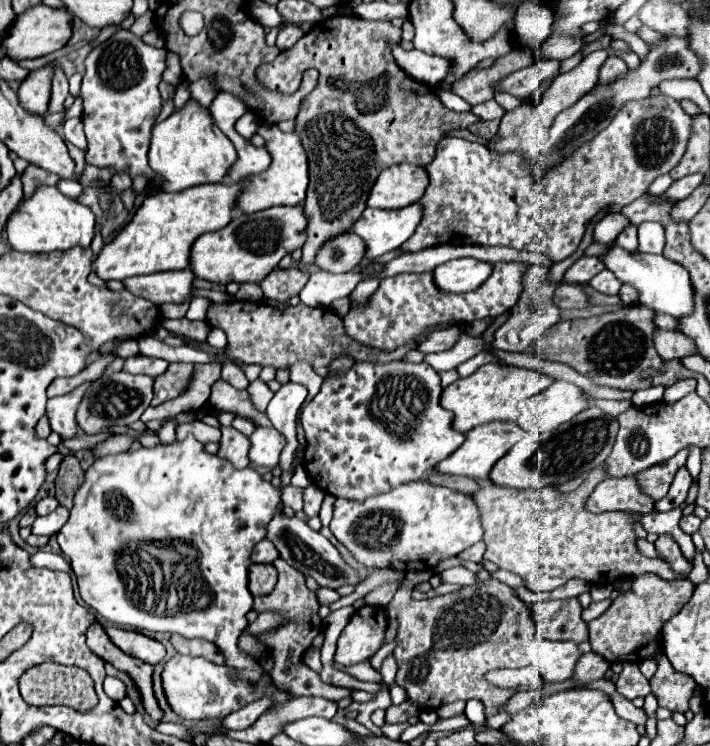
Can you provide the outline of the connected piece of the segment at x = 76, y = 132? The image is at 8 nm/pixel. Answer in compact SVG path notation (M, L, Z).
M68 119L64 125L62 125L62 133L64 133L64 139L70 141L72 145L76 145L78 149L86 149L86 137L84 137L84 131L82 131L82 121L80 119Z

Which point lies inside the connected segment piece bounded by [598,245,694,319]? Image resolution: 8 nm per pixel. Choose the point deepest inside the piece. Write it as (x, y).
(664, 286)

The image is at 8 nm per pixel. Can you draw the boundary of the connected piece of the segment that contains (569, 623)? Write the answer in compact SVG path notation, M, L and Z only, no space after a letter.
M578 599L542 601L530 605L532 621L536 625L536 637L550 641L574 641L588 639L586 623L582 621L582 607Z

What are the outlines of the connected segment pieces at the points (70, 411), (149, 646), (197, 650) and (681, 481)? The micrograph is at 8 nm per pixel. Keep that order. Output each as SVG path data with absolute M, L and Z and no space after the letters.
M84 383L84 385L80 385L78 389L74 389L68 395L48 399L46 415L50 419L50 427L62 439L72 439L78 433L78 425L76 425L76 405L82 401L88 385L90 383Z
M112 625L106 627L104 631L108 633L110 641L118 649L122 649L130 657L136 657L136 659L140 659L144 663L152 663L152 665L160 663L164 659L164 655L166 655L166 649L158 641L154 641L154 639L142 635L142 633L124 631L124 629L118 629L118 627L112 627Z
M172 635L170 643L174 645L174 649L182 655L190 655L190 657L204 657L212 663L224 663L224 657L220 655L220 651L216 649L216 645L210 645L204 639L184 639L180 635Z
M682 467L682 469L676 473L676 477L674 477L668 495L662 497L660 501L656 501L654 509L656 509L656 511L670 511L670 509L674 509L674 507L680 507L680 505L686 501L688 489L690 489L690 485L692 485L692 481L688 481L688 477L690 477L688 469Z

